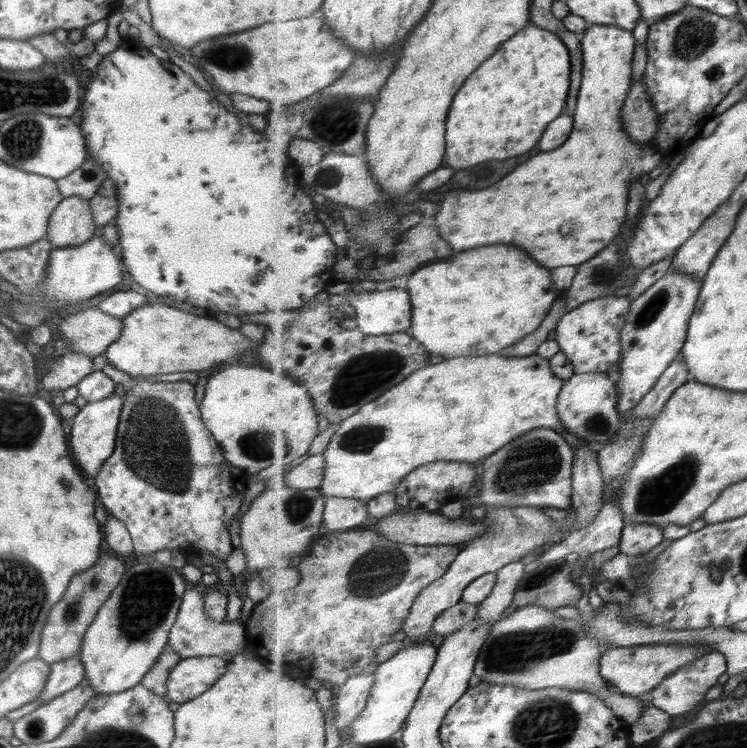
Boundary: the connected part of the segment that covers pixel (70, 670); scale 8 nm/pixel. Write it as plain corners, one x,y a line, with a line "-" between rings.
77,655
49,666
50,675
48,675
46,685
37,698
42,704
76,688
84,680
86,670
84,670
79,657

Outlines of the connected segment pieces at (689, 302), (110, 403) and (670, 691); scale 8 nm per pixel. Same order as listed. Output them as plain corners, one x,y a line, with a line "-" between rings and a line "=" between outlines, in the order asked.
669,272
646,294
633,302
632,309
622,330
622,377
617,383
620,393
618,411
631,412
653,391
668,367
678,359
689,338
690,323
697,310
703,281
684,272
=
112,394
109,398
88,403
73,418
74,422
72,422
72,431
70,432
71,460
90,483
98,476
98,470
102,468
102,465
114,453
123,398
124,396
120,397
=
712,652
700,660
696,660
694,664
684,666
678,673
664,680
656,690
649,693
650,701
658,708
673,714
674,716
682,716
692,712
702,700
706,700
708,692
718,684
718,680
728,673
730,663
727,656
722,652

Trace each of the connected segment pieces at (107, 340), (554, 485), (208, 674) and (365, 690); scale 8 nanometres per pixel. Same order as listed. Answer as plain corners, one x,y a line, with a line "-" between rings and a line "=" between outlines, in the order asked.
98,307
88,308
60,320
58,332
72,352
96,357
120,337
122,320
104,314
=
538,428
526,435
522,435
490,456
490,460
484,462
484,492
480,494
482,504
488,509
495,507
554,507
568,509
574,504
574,460
575,453
572,445
566,442
552,428
=
197,656
181,659
172,668
166,684
166,696
180,704
206,692
224,676
229,662
219,656
=
360,674
348,679
345,685
341,686
337,698
336,717
334,724
336,728
352,730
352,725
360,717
368,706
369,698
376,682
377,674

